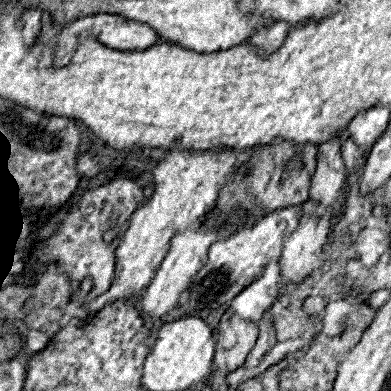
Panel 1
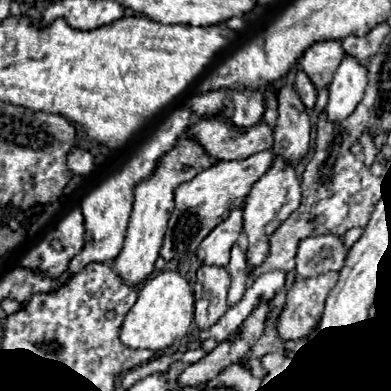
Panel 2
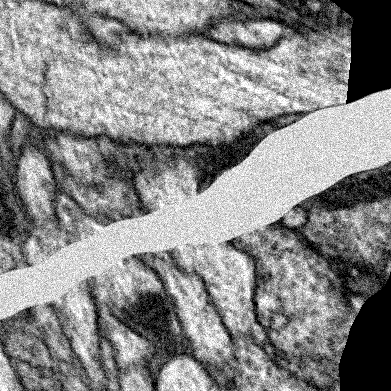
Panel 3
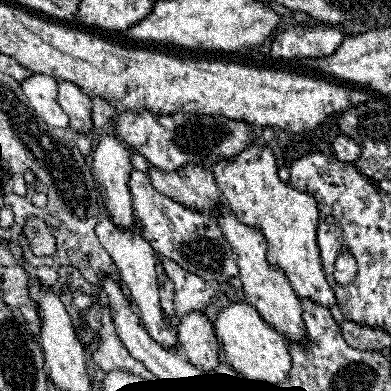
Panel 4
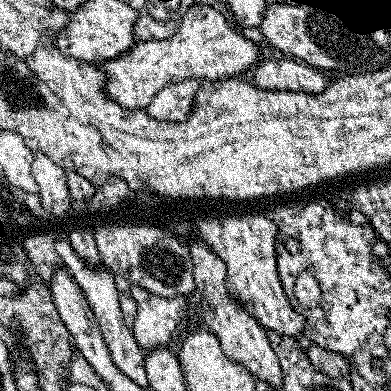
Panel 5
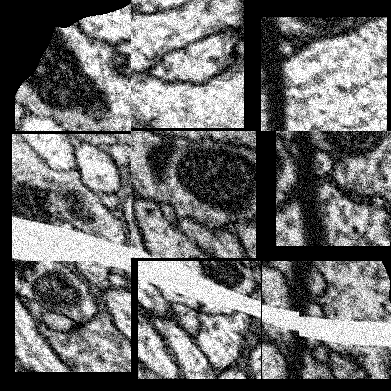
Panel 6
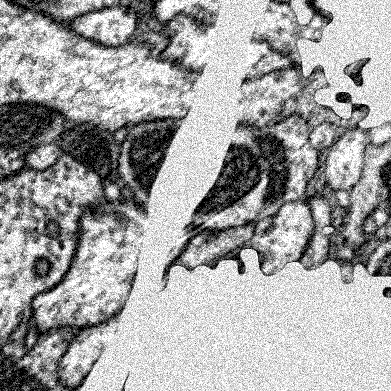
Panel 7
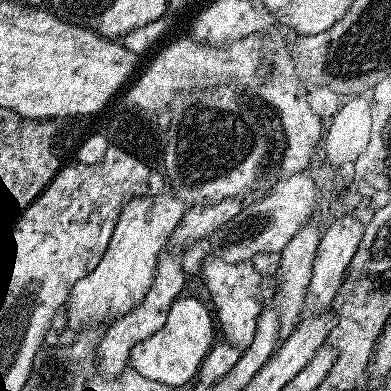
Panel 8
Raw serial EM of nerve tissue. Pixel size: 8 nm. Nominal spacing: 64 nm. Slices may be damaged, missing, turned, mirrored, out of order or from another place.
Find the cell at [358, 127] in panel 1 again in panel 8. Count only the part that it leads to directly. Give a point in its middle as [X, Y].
[347, 139]

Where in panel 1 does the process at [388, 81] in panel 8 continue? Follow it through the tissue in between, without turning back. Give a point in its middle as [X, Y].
[382, 163]

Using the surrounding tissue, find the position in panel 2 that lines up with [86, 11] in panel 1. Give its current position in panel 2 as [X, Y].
[54, 0]

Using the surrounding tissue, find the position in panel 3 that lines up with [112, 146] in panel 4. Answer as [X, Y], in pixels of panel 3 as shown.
[35, 164]

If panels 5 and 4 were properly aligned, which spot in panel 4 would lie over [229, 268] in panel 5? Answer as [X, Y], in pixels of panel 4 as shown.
[267, 251]

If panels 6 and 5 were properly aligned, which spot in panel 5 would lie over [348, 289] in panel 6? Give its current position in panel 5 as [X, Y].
[340, 302]

